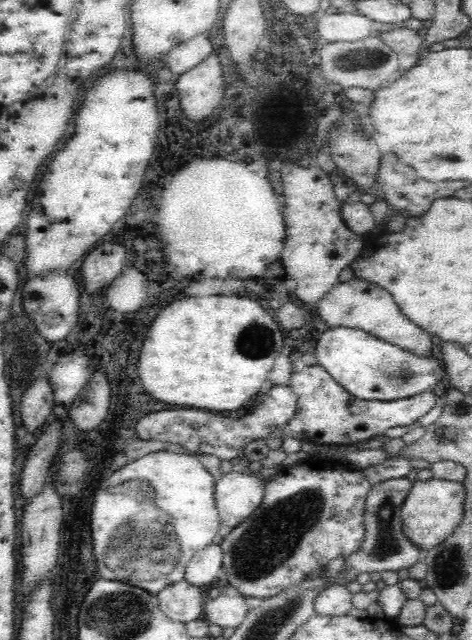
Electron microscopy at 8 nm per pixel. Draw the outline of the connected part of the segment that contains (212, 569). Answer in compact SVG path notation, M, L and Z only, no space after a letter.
M212 544L197 551L188 562L185 569L184 580L194 587L208 585L223 577L222 572L223 551L218 544Z

